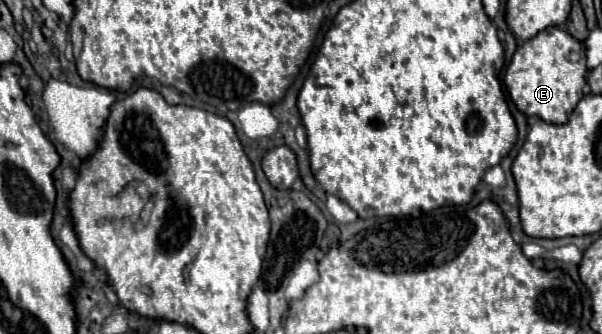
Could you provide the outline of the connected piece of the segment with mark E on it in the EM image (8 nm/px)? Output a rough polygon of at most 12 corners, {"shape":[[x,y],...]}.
{"shape":[[545,28],[505,88],[525,116],[565,124],[585,92],[585,46]]}

